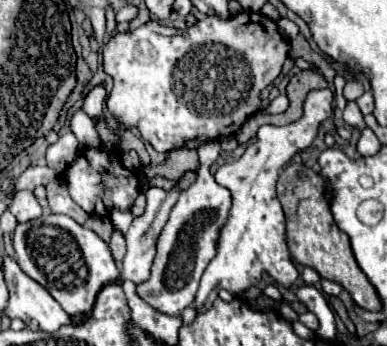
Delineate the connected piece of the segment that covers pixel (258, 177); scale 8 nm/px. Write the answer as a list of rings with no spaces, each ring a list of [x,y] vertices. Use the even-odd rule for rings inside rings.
[[[318,89],[310,91],[304,103],[304,115],[290,125],[274,127],[274,125],[262,125],[258,129],[256,141],[250,143],[240,159],[234,163],[226,163],[216,171],[216,183],[226,187],[232,193],[232,209],[228,223],[224,225],[220,233],[218,253],[208,263],[202,279],[200,289],[196,295],[196,309],[198,313],[204,311],[204,303],[208,295],[220,287],[228,289],[234,297],[240,295],[240,291],[248,289],[250,285],[260,281],[262,273],[268,273],[278,285],[292,287],[292,283],[298,279],[298,269],[292,261],[288,241],[286,241],[286,221],[282,207],[276,199],[276,179],[278,171],[302,149],[306,149],[316,133],[318,125],[326,121],[332,115],[332,91],[330,89]]]

